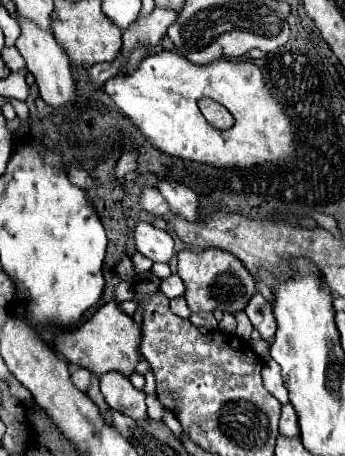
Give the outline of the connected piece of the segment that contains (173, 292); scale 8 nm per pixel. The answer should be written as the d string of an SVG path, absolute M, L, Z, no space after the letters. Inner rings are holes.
M169 275L167 279L161 281L161 291L169 297L169 299L175 299L177 295L183 295L185 293L185 287L183 287L183 281L179 275Z

